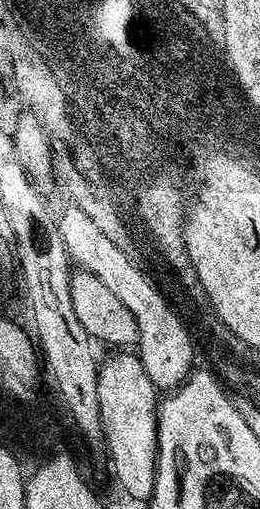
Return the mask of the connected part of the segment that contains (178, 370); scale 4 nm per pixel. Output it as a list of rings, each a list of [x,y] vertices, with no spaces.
[[[69,209],[69,213],[65,213],[65,221],[61,221],[61,231],[57,237],[60,243],[65,244],[70,259],[79,268],[86,269],[90,278],[97,277],[96,284],[115,295],[117,302],[131,311],[131,315],[135,315],[141,332],[139,356],[151,383],[161,391],[169,391],[180,385],[194,368],[193,341],[189,338],[184,323],[165,302],[164,295],[145,278],[146,270],[131,263],[92,221],[85,221],[77,209]]]

